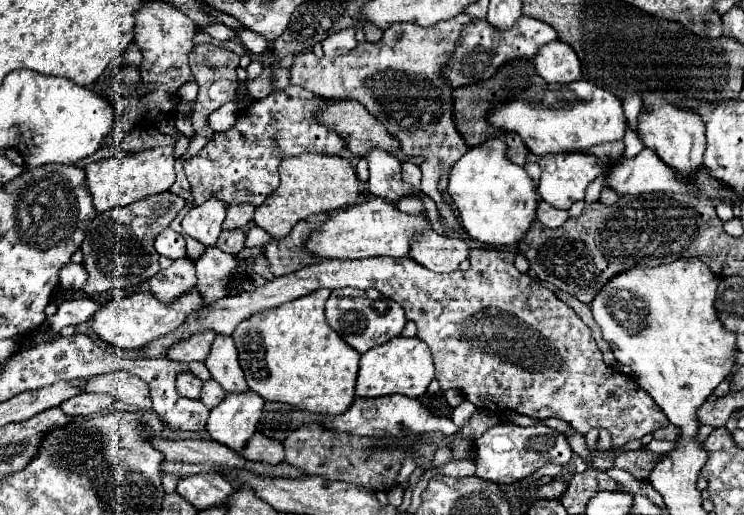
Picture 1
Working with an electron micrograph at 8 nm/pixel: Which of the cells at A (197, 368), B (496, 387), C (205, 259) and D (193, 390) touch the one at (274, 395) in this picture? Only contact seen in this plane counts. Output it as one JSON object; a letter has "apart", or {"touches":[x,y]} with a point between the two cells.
{"A":"apart","B":{"touches":[280,304]},"C":"apart","D":"apart"}

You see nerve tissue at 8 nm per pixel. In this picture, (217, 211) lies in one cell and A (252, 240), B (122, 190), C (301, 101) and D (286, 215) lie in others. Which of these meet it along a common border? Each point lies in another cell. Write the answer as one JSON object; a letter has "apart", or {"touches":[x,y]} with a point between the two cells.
{"A":"apart","B":"apart","C":{"touches":[210,198]},"D":"apart"}

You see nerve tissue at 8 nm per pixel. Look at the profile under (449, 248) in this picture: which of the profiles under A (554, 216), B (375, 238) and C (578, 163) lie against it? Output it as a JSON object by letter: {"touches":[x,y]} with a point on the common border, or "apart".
{"A":"apart","B":{"touches":[415,239]},"C":"apart"}

